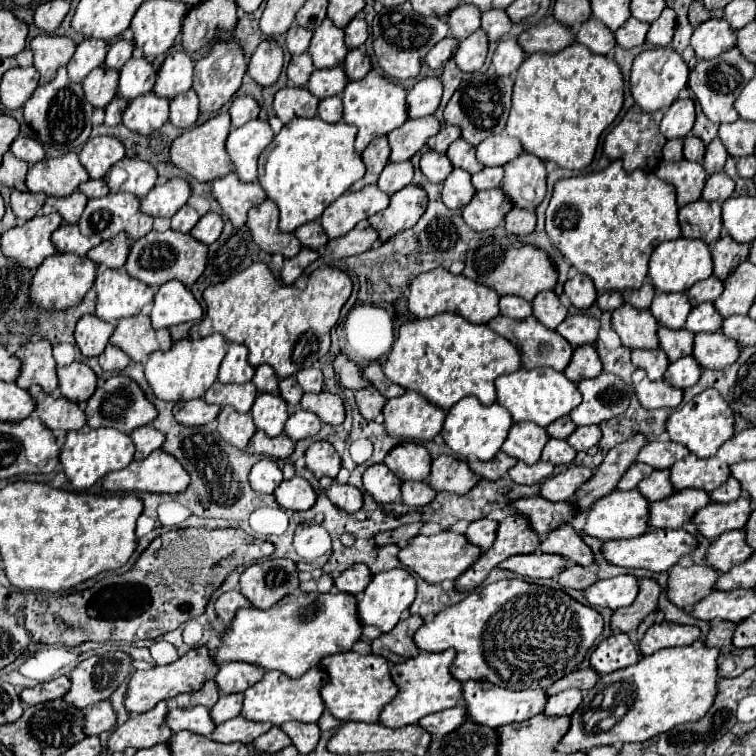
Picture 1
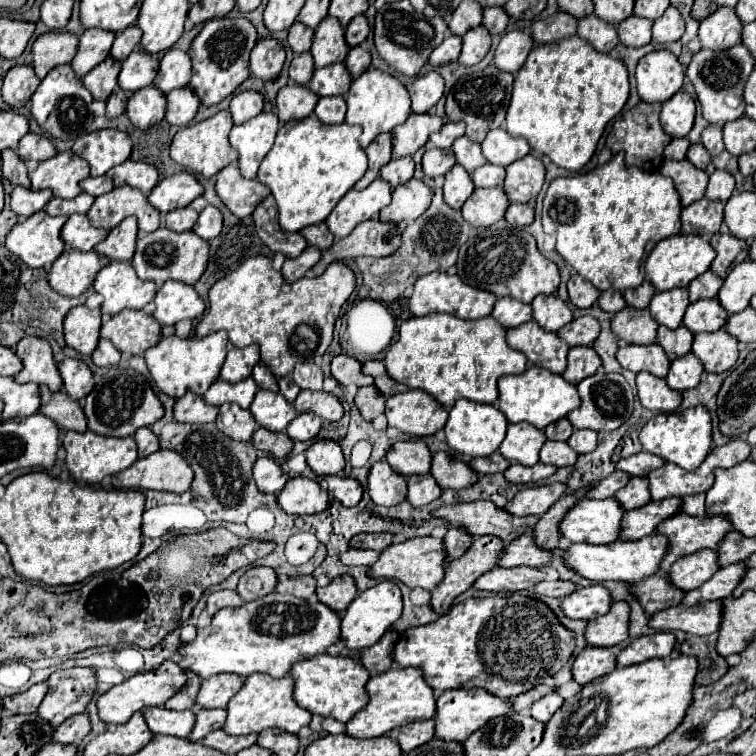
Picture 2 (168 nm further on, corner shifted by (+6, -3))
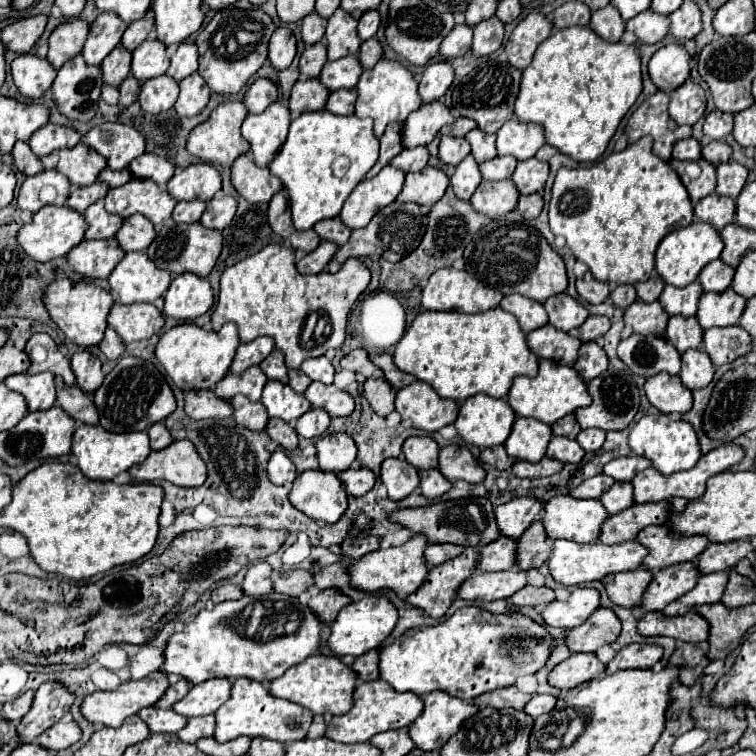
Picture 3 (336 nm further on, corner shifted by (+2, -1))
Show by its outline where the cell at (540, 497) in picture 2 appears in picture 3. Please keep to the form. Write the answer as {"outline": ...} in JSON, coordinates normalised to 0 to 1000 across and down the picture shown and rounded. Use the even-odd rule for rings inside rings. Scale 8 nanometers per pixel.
{"outline":[[[706,656],[677,659],[669,667],[656,672],[656,690],[664,701],[664,709],[685,712],[706,688],[712,688],[720,677],[720,661]]]}

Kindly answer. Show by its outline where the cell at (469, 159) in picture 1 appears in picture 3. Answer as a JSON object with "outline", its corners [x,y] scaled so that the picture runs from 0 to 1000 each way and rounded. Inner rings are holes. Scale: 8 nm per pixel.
{"outline":[[[627,169],[614,183],[624,193],[624,206],[630,209],[632,217],[638,217],[638,214],[643,214],[643,212],[648,212],[648,209],[656,206],[656,198],[653,198],[653,177],[643,177],[643,175]]]}

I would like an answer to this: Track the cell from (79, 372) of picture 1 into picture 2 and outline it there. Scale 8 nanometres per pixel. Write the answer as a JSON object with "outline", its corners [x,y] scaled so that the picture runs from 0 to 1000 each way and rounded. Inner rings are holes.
{"outline":[[[85,474],[77,481],[77,487],[79,487],[79,495],[85,500],[85,513],[93,526],[108,529],[119,521],[119,516],[124,513],[124,503],[122,503],[122,492],[111,476]]]}

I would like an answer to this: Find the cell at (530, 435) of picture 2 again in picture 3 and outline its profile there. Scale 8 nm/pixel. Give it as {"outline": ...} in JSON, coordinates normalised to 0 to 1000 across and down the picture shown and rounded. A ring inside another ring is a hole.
{"outline":[[[683,553],[667,593],[683,608],[712,611],[722,601],[728,582],[730,569],[725,561],[717,561],[706,553]]]}

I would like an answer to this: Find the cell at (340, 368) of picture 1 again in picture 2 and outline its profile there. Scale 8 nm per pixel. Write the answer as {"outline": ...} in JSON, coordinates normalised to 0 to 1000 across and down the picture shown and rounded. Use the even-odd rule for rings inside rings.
{"outline":[[[450,468],[439,476],[439,495],[452,511],[460,511],[460,508],[487,511],[495,505],[492,497],[479,495],[479,481],[471,474],[458,471],[458,468]]]}

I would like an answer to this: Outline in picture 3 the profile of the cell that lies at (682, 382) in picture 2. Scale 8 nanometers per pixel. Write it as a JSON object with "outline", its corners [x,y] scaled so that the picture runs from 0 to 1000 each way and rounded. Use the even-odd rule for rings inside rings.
{"outline":[[[913,460],[902,468],[899,503],[910,516],[931,513],[944,500],[944,481],[929,460]]]}

